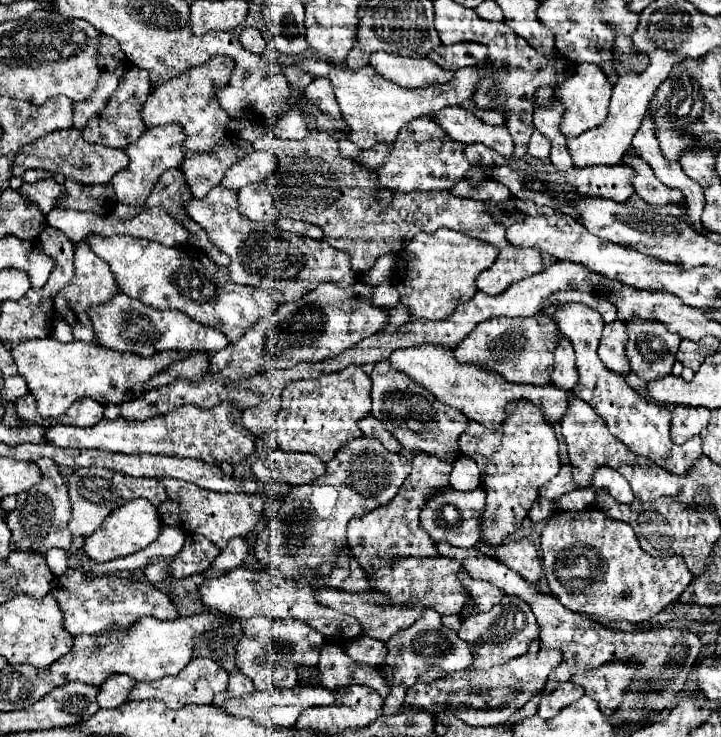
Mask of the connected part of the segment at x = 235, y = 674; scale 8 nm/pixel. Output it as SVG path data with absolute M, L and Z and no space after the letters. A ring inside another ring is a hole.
M234 668L234 670L230 672L228 690L222 692L222 694L218 694L218 696L214 696L214 704L222 706L228 698L242 698L242 696L248 696L248 694L252 694L252 692L254 692L252 682L250 682L242 672L238 672L238 668Z

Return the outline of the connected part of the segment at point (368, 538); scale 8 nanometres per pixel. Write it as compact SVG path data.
M426 452L416 454L412 460L412 474L402 484L398 496L388 504L366 512L366 516L358 516L348 524L348 546L356 556L358 564L364 572L372 572L370 562L374 558L380 560L400 560L408 556L438 556L438 550L430 536L420 528L420 508L428 502L428 494L448 486L448 478L452 472L452 464L446 460L438 460L438 456L426 456Z

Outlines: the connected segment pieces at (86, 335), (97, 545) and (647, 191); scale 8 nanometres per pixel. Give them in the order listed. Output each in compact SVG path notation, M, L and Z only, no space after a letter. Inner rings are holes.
M82 240L74 252L74 278L70 280L70 284L66 284L66 288L62 288L62 292L58 292L55 296L54 308L72 326L76 340L84 340L84 342L94 344L96 338L94 338L94 328L92 328L88 310L102 304L102 302L108 302L116 292L120 292L120 290L118 290L118 284L112 276L112 272L110 272L110 266L88 248L86 240Z
M136 498L130 504L122 504L122 508L116 508L114 512L110 512L110 516L106 516L102 526L94 534L84 538L84 554L94 562L108 562L114 558L130 556L146 548L148 544L152 544L158 538L160 528L162 528L162 522L156 508L148 500Z
M626 158L624 160L626 164L630 164L634 170L636 170L636 176L634 176L634 190L636 194L646 200L648 204L656 204L656 206L664 206L664 204L674 204L674 206L680 206L680 208L686 208L686 200L682 196L680 190L672 190L668 186L664 186L652 172L652 168L640 160L640 158Z

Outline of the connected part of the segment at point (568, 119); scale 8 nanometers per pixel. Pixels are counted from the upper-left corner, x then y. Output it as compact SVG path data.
M576 64L572 76L556 88L556 100L564 106L564 116L560 122L560 132L570 138L570 136L580 136L582 132L596 128L602 124L608 116L608 104L610 104L610 92L612 86L602 74L602 70L594 64Z

